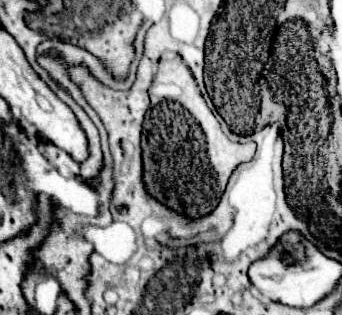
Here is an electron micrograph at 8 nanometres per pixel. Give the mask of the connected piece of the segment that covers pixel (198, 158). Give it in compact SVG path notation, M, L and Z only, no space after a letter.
M180 56L162 58L148 90L150 112L142 130L142 184L146 192L172 212L198 220L220 202L232 172L254 158L256 144L230 142L206 106L198 84Z

